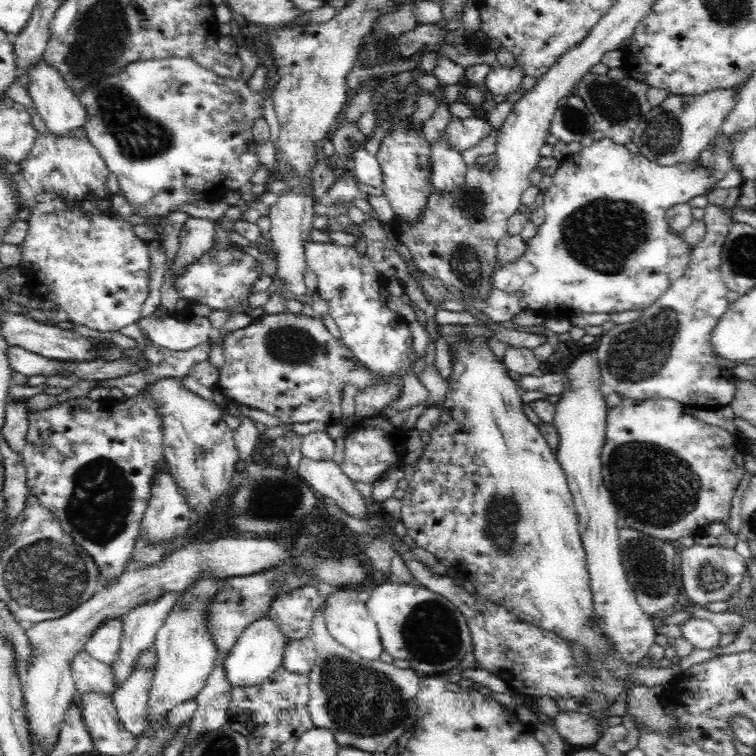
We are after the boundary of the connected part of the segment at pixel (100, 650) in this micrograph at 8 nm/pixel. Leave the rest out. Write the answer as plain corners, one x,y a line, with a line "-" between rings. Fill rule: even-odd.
121,618
106,620
89,636
85,651
106,665
112,666
118,651
121,650
123,623

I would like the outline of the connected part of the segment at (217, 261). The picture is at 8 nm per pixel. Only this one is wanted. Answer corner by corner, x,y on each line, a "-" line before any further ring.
236,239
236,245
229,246
226,249
217,250
210,248
186,268
182,276
174,280
174,287
180,293
180,298
187,302
196,302
198,304
208,305
212,310
227,310
228,312
235,308
238,298
241,296
243,301
243,311
247,309
246,299
254,294
253,284
262,275
259,273
257,261
247,251
242,251
238,246
239,240

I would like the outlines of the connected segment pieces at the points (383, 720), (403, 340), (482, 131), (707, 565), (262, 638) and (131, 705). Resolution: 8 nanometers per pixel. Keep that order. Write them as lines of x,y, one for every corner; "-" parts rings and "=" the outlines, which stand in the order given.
319,605
307,635
317,652
307,675
312,724
332,731
338,748
348,745
366,752
392,753
398,738
417,721
415,700
422,676
412,668
398,668
380,659
367,661
348,650
328,633
323,605
=
352,225
347,228
348,232
357,236
358,240
351,246
337,245
334,243
318,243
308,241
304,247
305,261
307,267
317,276
317,292
326,300
329,314
338,325
345,346
352,355
366,365
372,373
376,373
383,382
390,382
394,374
404,372
407,368
408,355
412,345
412,335
408,322
398,313
392,311
382,300
380,300
380,278
379,273
372,268
370,259
365,254
360,254
354,245
364,237
360,226
=
474,117
465,120
454,118
445,129
444,136
453,150
462,153
474,149
493,131
486,118
=
694,544
691,548
681,547
679,551
682,559
684,592
694,605
700,607
708,603
728,601
731,597
735,597
744,580
744,575
749,572
746,560
733,548
=
270,616
250,624
226,653
224,669
226,669
226,678
230,685
233,688
248,688
261,684
274,672
275,668
278,668
278,664
283,664
286,646
286,637
281,632
279,624
=
138,667
116,693
112,694
114,707
122,727
134,736
142,735
146,726
145,710
155,671

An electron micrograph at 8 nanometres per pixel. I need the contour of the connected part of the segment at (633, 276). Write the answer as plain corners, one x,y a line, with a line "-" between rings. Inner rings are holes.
605,137
578,154
569,154
552,174
553,184
544,191
544,223
527,241
524,254
513,263
496,262
491,276
494,289
519,297
523,310
531,310
544,321
554,317
570,318
578,314
608,314
642,311
658,300
690,264
692,248
682,235
676,235
666,219
666,212
676,204
688,203
694,196
707,195
718,182
712,166
694,162
661,165
637,156
624,145

